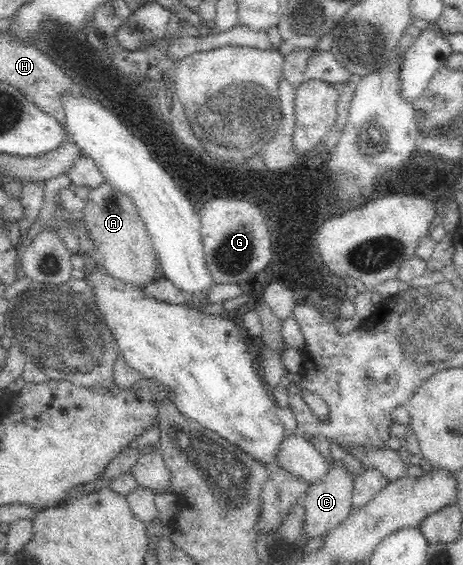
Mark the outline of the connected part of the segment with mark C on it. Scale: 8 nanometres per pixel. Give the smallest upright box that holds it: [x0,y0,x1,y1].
[303,459,356,538]

